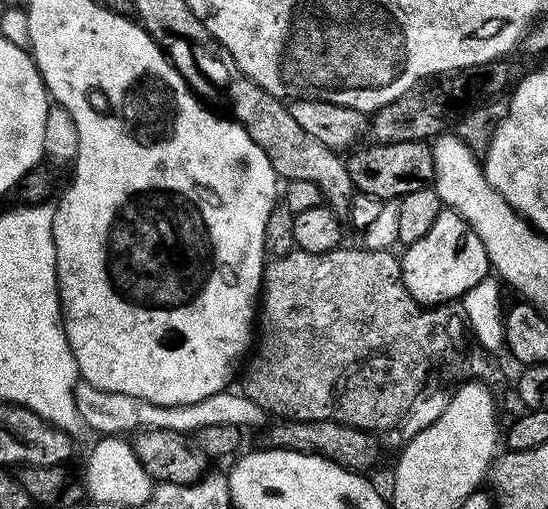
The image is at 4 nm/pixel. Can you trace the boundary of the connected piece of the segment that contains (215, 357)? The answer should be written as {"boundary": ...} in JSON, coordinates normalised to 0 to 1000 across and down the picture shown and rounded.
{"boundary":[[[232,31],[224,43],[49,43],[49,55],[51,104],[60,114],[62,128],[68,130],[69,141],[77,149],[77,161],[84,169],[89,191],[128,222],[142,261],[142,308],[131,326],[135,352],[130,354],[128,367],[122,373],[119,367],[104,391],[99,430],[95,432],[95,464],[99,466],[99,485],[102,487],[106,587],[113,593],[113,639],[120,642],[120,666],[131,684],[131,699],[142,717],[148,749],[159,750],[164,758],[182,762],[190,770],[219,770],[226,778],[248,778],[255,786],[276,790],[277,794],[292,794],[294,798],[358,794],[358,786],[372,786],[394,770],[414,764],[425,752],[420,749],[425,747],[427,733],[431,733],[431,743],[438,727],[438,713],[451,701],[453,690],[458,686],[460,658],[467,648],[467,603],[474,593],[478,532],[489,507],[485,481],[482,479],[482,440],[489,440],[489,424],[500,415],[500,407],[509,395],[511,346],[496,330],[489,306],[482,306],[478,293],[456,273],[456,263],[445,250],[434,246],[432,238],[422,236],[418,230],[414,230],[416,234],[396,232],[387,218],[374,216],[354,194],[354,185],[339,171],[339,161],[332,155],[330,141],[296,108],[299,104],[297,92],[283,83],[274,65],[261,59],[243,33]]]}

